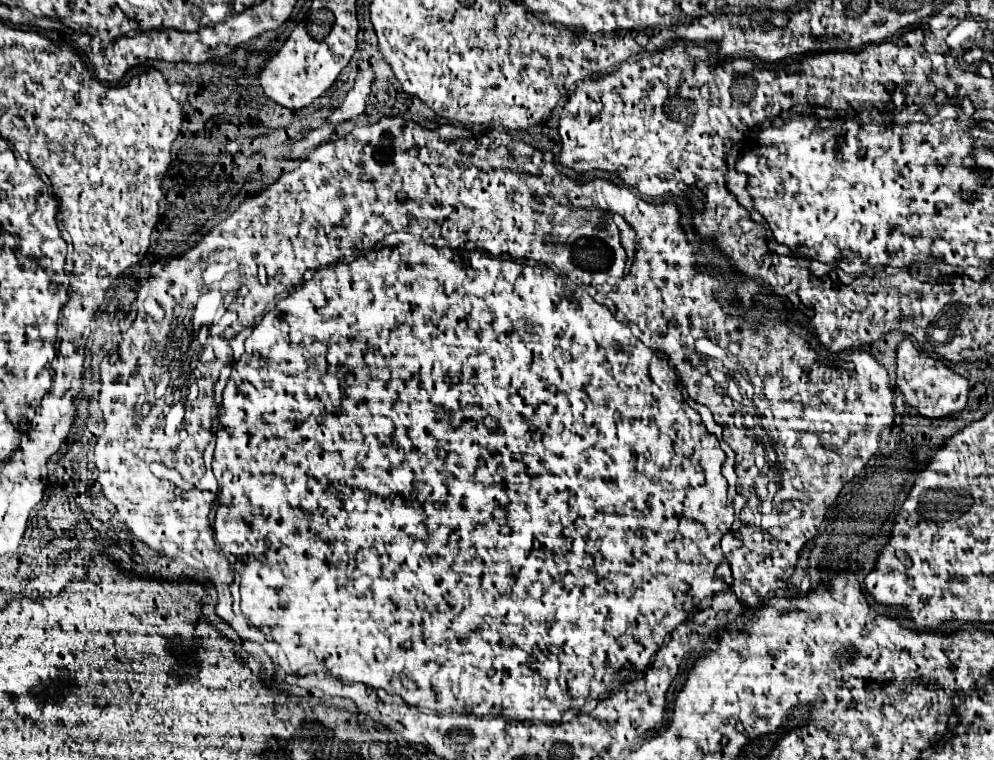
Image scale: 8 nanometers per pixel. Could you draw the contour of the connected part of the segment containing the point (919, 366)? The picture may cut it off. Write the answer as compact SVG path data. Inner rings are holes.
M909 339L897 347L897 387L917 413L931 419L963 411L969 397L969 383L965 377L953 373L939 359L931 359L917 351Z

